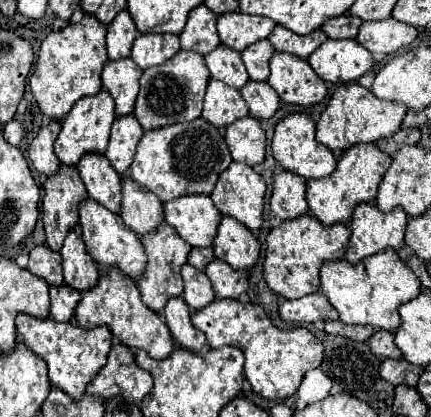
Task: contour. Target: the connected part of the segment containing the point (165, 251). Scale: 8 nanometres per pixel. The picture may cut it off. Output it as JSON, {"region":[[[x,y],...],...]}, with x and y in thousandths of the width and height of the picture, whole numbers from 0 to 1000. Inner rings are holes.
{"region":[[[374,535],[364,554],[336,564],[332,592],[336,592],[336,607],[341,607],[341,655],[336,655],[336,669],[327,669],[327,679],[318,679],[318,688],[323,688],[323,703],[327,703],[336,736],[369,751],[392,717],[425,707],[420,635],[434,626],[443,592],[439,592],[439,583],[420,578],[411,554],[401,554],[387,535]]]}

